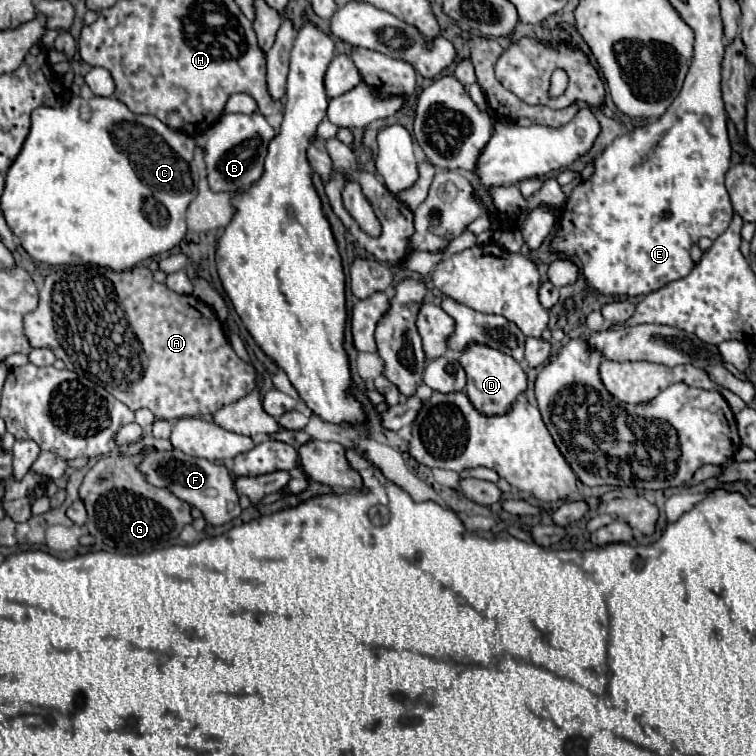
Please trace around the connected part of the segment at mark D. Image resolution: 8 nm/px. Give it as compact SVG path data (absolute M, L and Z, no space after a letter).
M472 343L468 345L462 355L460 355L460 365L464 367L468 375L468 385L466 385L466 395L470 397L472 405L482 411L484 415L502 415L510 409L514 399L526 391L526 375L516 359L510 355L492 349L488 345Z

